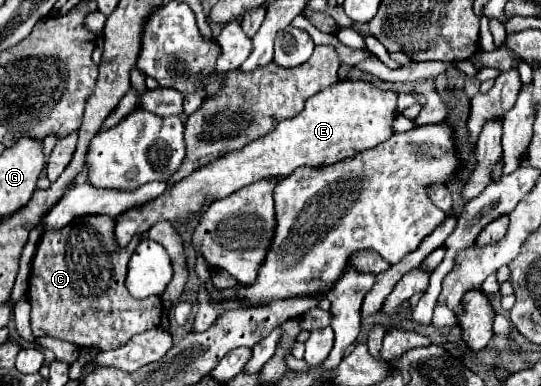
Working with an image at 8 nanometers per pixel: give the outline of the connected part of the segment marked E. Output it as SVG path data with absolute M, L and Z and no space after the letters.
M339 81L309 97L305 109L297 117L281 121L275 131L251 141L239 151L231 151L195 169L189 177L167 187L163 195L151 199L151 203L127 209L115 221L115 241L125 247L129 245L133 235L147 233L159 221L177 221L181 225L187 225L203 211L207 203L223 199L255 181L283 179L297 167L327 167L365 149L371 149L391 137L395 103L397 93L393 91L375 89L363 81Z

